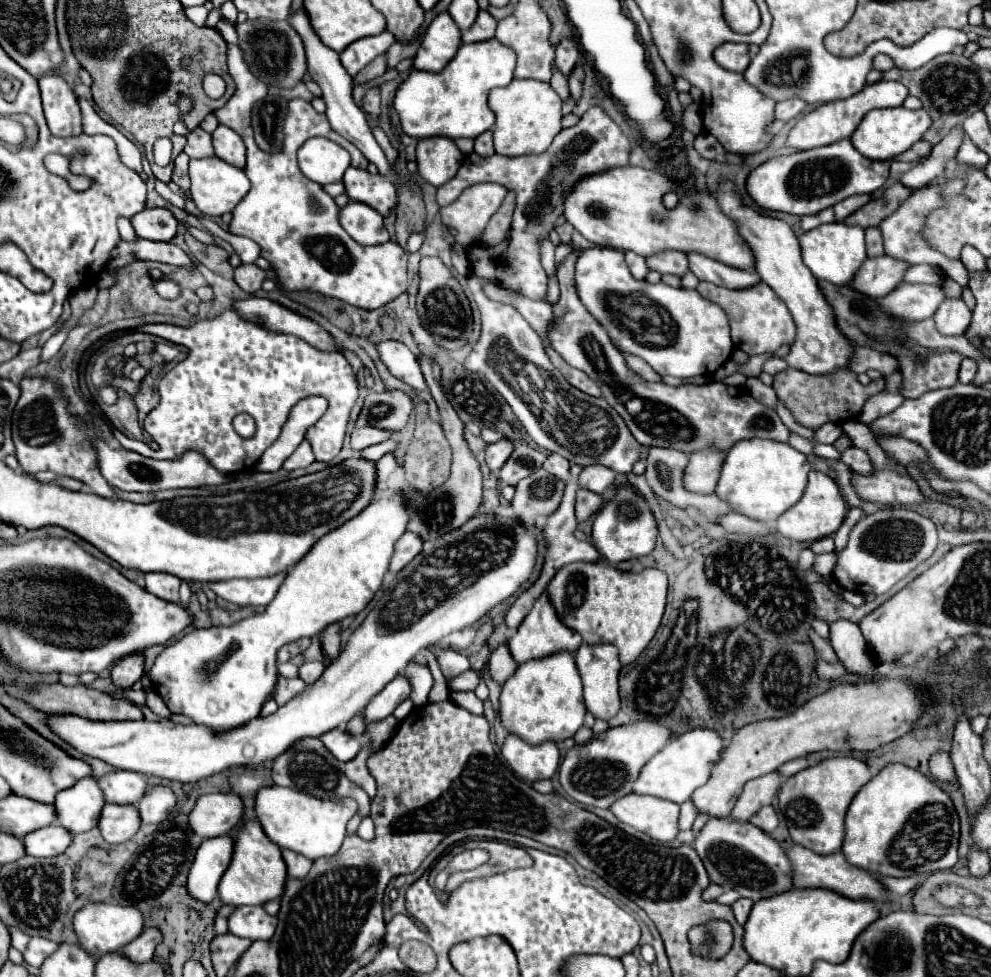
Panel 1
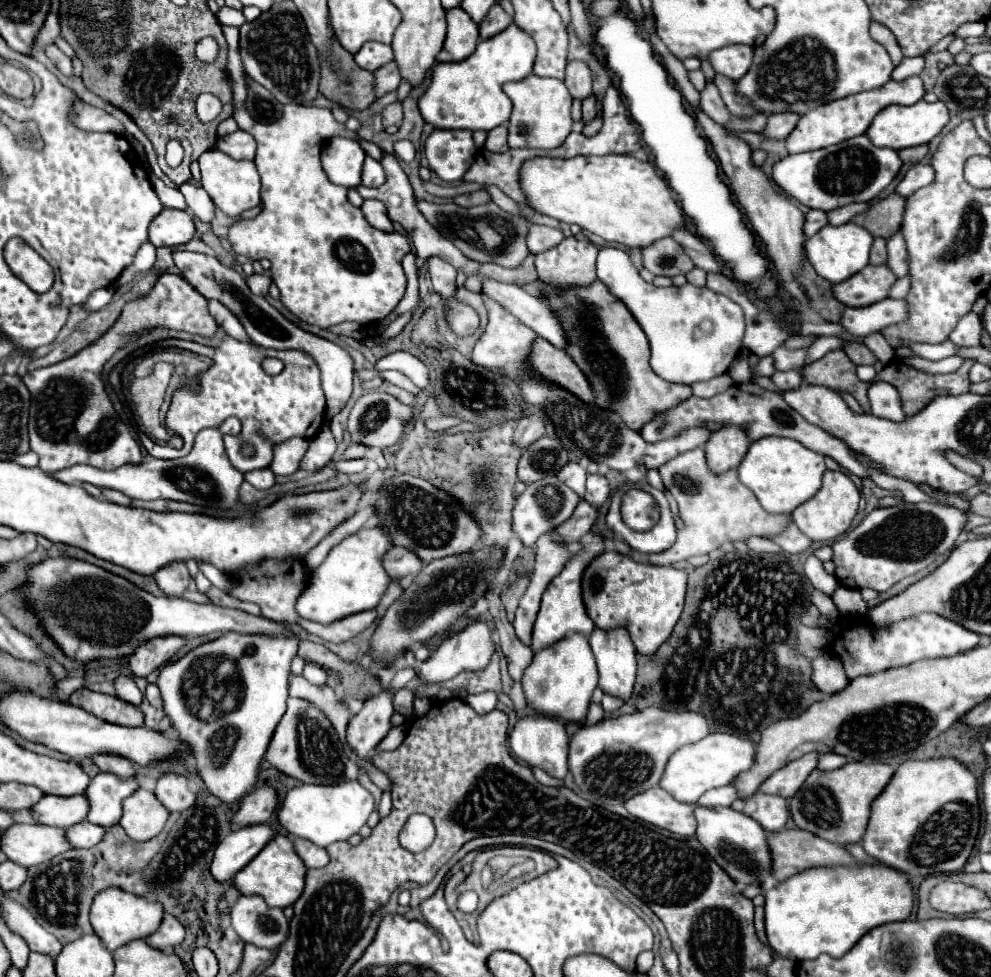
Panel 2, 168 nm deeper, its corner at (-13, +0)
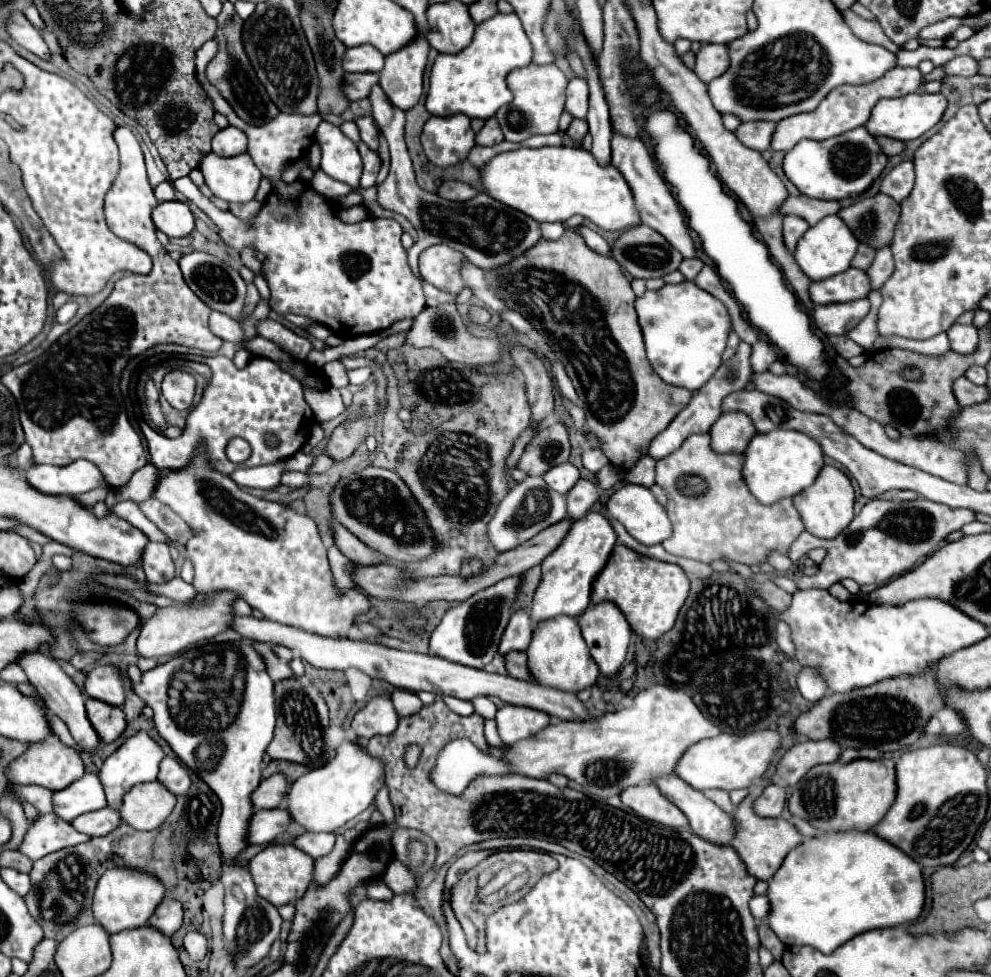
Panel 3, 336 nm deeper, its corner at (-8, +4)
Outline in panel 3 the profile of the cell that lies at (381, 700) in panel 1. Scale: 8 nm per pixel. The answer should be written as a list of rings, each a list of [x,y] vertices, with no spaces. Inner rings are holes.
[[[511,576],[505,578],[477,594],[473,594],[469,600],[461,602],[459,606],[445,612],[441,624],[431,632],[429,638],[429,652],[433,652],[439,658],[471,666],[471,668],[485,668],[493,656],[497,654],[499,640],[505,632],[505,626],[511,616],[511,602],[515,600],[515,592],[519,586],[519,578]]]

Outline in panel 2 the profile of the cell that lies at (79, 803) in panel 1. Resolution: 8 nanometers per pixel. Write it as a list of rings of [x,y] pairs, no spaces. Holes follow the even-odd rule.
[[[100,772],[88,786],[86,794],[92,804],[88,822],[100,826],[112,826],[122,816],[122,800],[140,788],[138,776],[120,778],[116,774]]]

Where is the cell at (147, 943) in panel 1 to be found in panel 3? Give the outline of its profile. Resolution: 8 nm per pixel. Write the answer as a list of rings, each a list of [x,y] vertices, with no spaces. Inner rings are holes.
[[[163,900],[155,910],[155,914],[151,916],[149,924],[159,932],[163,932],[165,936],[171,936],[181,928],[181,920],[183,920],[181,904],[177,900]]]

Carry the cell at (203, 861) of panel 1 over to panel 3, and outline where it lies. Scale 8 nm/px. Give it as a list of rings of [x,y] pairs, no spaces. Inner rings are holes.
[[[275,808],[275,810],[259,810],[251,816],[249,828],[247,828],[247,844],[249,846],[261,846],[271,844],[291,822],[291,816],[287,810]]]

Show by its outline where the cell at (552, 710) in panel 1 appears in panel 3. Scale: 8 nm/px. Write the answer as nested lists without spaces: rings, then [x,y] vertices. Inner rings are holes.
[[[559,616],[557,620],[547,620],[535,626],[533,640],[527,648],[527,666],[531,672],[531,680],[541,686],[555,688],[561,692],[577,694],[595,684],[599,676],[599,668],[589,654],[589,648],[581,636],[579,624],[575,618]]]

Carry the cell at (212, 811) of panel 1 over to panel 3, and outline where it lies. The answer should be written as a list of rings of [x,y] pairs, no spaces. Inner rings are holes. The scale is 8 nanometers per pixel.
[[[273,774],[265,778],[259,788],[251,794],[251,802],[257,810],[271,810],[277,808],[287,794],[287,780],[283,774]]]

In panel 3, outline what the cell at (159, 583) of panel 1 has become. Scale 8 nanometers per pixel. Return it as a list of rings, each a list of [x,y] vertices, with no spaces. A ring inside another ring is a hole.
[[[149,542],[143,552],[141,562],[143,562],[147,582],[151,584],[165,584],[175,578],[175,564],[171,560],[167,544]]]

